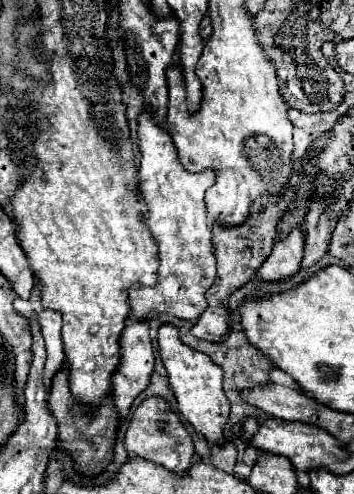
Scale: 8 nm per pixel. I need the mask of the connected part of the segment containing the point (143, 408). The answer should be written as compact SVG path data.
M158 396L146 398L136 408L134 418L130 420L124 444L132 456L140 456L144 460L156 462L176 474L186 474L188 468L192 466L192 458L194 458L192 438L190 438L188 430L182 426L182 422L180 422L178 414L172 410L172 406L164 398L158 398Z

